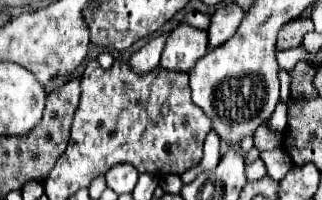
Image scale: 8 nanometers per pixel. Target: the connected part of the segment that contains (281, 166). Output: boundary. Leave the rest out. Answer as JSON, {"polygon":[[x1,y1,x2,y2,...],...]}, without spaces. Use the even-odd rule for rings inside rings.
{"polygon":[[276,148,270,152,260,152,260,158,266,164,266,176,272,178,274,182,278,182,282,176,286,176,286,172,292,166,290,156,282,148]]}

